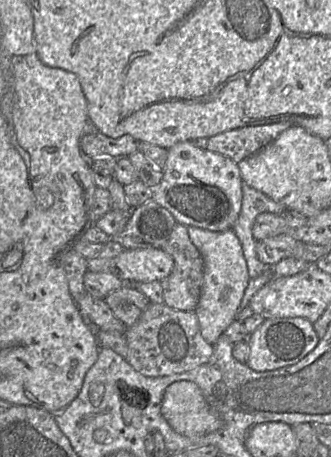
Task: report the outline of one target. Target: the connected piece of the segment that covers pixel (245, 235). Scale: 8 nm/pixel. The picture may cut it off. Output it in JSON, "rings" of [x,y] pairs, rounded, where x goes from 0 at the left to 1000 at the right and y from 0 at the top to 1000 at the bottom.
{"rings":[[[734,400],[728,464],[704,503],[731,538],[755,608],[785,604],[822,584],[792,575],[776,562],[776,527],[761,510],[773,475],[792,466],[861,468],[861,462],[867,460],[855,449]]]}

